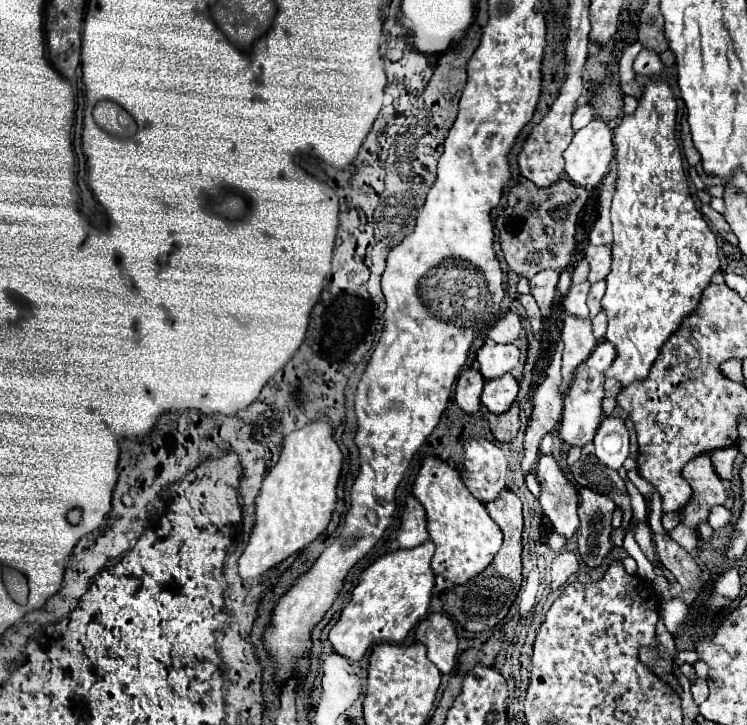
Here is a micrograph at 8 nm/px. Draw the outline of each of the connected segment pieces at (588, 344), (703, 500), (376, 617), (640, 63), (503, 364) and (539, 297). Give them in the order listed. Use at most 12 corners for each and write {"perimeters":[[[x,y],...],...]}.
{"perimeters":[[[589,318],[563,322],[559,394],[565,396],[577,366],[597,340]],[[707,454],[681,474],[693,490],[681,522],[697,528],[711,506],[727,502]],[[435,546],[389,552],[363,570],[329,630],[361,660],[427,616]],[[643,48],[633,70],[657,78],[663,70],[659,54]],[[485,342],[477,350],[479,372],[489,380],[519,362],[515,344]],[[545,270],[529,280],[543,326],[551,316],[559,272]]]}

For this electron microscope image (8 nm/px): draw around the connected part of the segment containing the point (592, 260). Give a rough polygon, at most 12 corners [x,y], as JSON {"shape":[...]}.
{"shape":[[611,244],[587,246],[591,284],[605,280],[611,270]]}

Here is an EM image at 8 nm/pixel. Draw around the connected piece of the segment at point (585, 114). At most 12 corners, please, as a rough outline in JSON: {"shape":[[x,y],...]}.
{"shape":[[593,106],[577,108],[572,117],[573,132],[593,120]]}

